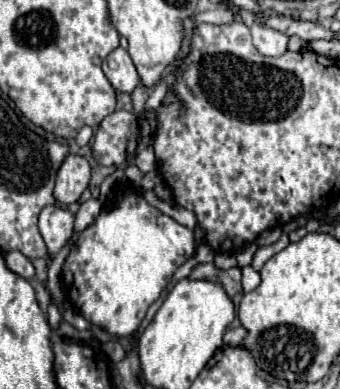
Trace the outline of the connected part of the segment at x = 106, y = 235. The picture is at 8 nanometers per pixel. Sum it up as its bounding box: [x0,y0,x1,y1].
[62,188,194,338]

